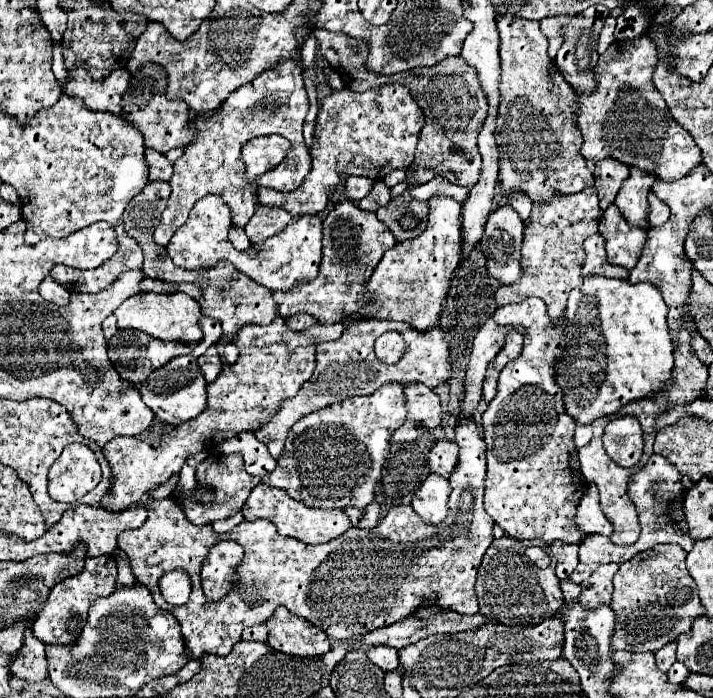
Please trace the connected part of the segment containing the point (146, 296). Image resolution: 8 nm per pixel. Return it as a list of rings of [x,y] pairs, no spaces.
[[[138,293],[126,299],[114,315],[118,317],[120,329],[138,329],[162,341],[180,341],[180,343],[198,343],[202,339],[202,329],[198,325],[200,307],[186,293],[172,295],[156,295],[156,293]]]

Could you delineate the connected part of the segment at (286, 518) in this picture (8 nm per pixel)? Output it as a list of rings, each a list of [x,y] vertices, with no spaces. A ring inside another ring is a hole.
[[[256,485],[256,489],[250,493],[246,505],[242,507],[242,513],[246,519],[268,519],[276,527],[284,527],[284,537],[294,537],[298,541],[308,543],[326,543],[330,539],[336,539],[344,531],[348,531],[352,525],[346,521],[346,515],[342,509],[310,509],[304,507],[300,501],[290,499],[282,489],[274,489],[268,485]]]

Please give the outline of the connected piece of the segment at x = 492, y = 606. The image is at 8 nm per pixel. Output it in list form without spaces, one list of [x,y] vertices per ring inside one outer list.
[[[512,537],[494,539],[488,547],[476,581],[476,595],[480,603],[480,613],[502,625],[538,625],[550,619],[562,607],[560,579],[554,573],[554,561],[550,569],[538,569],[522,557],[524,549],[530,545],[540,545],[534,541],[514,541]]]

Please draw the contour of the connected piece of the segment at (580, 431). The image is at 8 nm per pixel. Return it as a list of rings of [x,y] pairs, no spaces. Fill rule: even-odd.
[[[576,425],[576,435],[574,435],[574,443],[576,443],[576,447],[580,449],[580,447],[588,445],[590,439],[592,439],[592,427],[590,427],[590,425],[586,425],[586,427]]]

